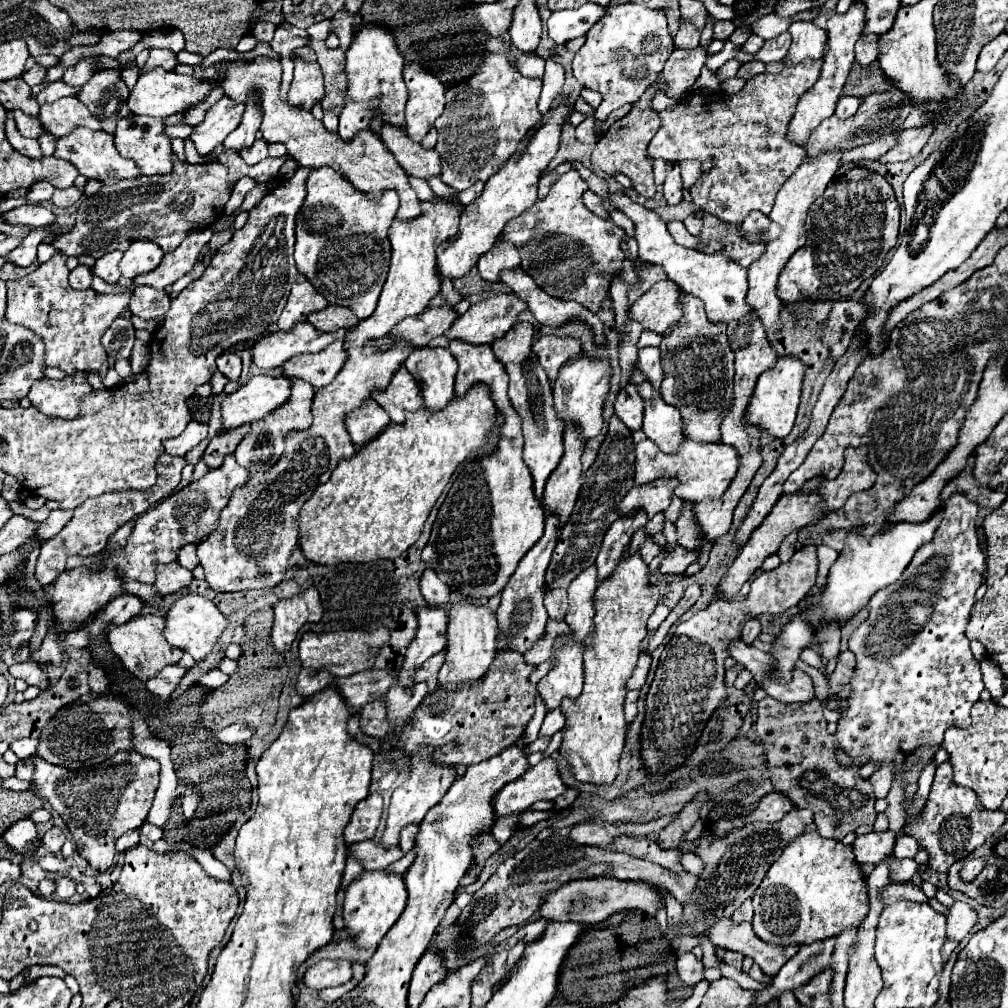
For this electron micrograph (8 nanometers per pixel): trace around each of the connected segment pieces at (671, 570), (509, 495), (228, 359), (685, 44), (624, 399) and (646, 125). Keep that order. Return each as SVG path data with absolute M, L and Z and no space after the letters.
M678 544L674 548L664 546L662 552L664 552L664 558L658 566L660 574L684 574L684 570L698 558L698 552L688 552Z
M450 344L448 350L460 366L456 374L456 398L462 398L476 384L488 384L490 396L504 416L504 424L494 454L468 460L452 482L436 516L430 540L422 550L422 560L436 570L452 592L488 600L506 586L518 562L540 540L544 532L544 510L532 490L530 468L522 460L522 418L506 396L508 374L504 366L496 360L492 348Z
M230 352L230 354L222 354L216 360L218 370L228 378L228 380L238 380L242 374L242 360L238 354Z
M680 20L680 30L678 30L674 42L676 42L676 48L680 48L680 50L694 50L700 42L700 34L692 24L688 24L686 20Z
M626 384L616 400L614 400L614 412L616 416L626 424L630 432L642 430L642 412L644 412L644 402L640 400L640 394L636 392L634 384Z
M660 80L656 86L652 86L650 90L646 90L640 100L632 106L632 112L628 116L624 116L622 120L614 122L606 134L602 136L602 140L596 144L594 152L592 152L592 168L598 168L602 172L606 172L608 176L616 176L618 172L620 174L626 174L632 184L634 184L634 190L646 198L652 198L656 194L654 190L654 174L652 174L652 162L648 158L648 144L650 140L654 138L654 134L658 132L658 128L662 126L662 120L658 116L658 112L652 110L650 102L652 98L658 94L658 92L664 92L666 94L666 82Z

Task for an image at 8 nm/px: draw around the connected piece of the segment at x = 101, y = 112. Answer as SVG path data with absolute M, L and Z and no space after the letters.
M104 70L92 76L88 84L84 84L84 92L80 92L78 100L82 100L92 116L104 124L108 134L114 134L116 122L130 114L126 104L130 92L120 76L120 70Z

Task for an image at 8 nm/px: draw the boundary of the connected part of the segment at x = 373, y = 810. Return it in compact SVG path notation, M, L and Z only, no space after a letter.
M372 792L366 800L362 800L356 806L356 810L352 814L352 820L350 820L350 824L344 832L346 844L354 844L354 842L374 838L380 816L382 816L382 804L376 802L376 792Z

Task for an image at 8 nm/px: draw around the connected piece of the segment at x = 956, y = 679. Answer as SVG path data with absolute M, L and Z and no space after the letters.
M956 494L944 502L944 516L934 538L918 548L912 564L908 564L896 584L890 584L872 596L868 602L868 620L864 620L850 638L850 650L856 654L858 666L850 680L850 706L838 722L836 738L840 740L840 752L846 758L870 752L870 762L894 768L896 778L904 776L906 784L918 780L920 770L938 750L946 728L968 728L970 708L980 700L980 692L984 690L980 662L972 656L964 634L970 610L976 602L974 594L982 584L986 566L974 524L976 510L978 506L964 494Z

